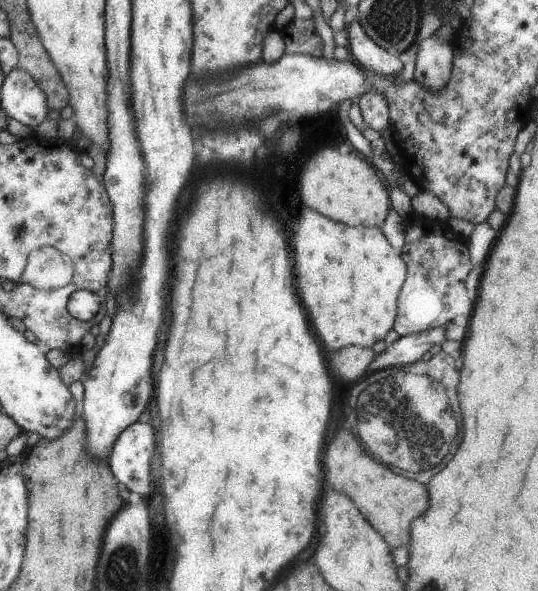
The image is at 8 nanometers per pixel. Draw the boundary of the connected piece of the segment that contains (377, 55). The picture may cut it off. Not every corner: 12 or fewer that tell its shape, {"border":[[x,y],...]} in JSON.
{"border":[[358,21],[346,26],[352,60],[368,72],[396,77],[398,57],[374,44]]}

